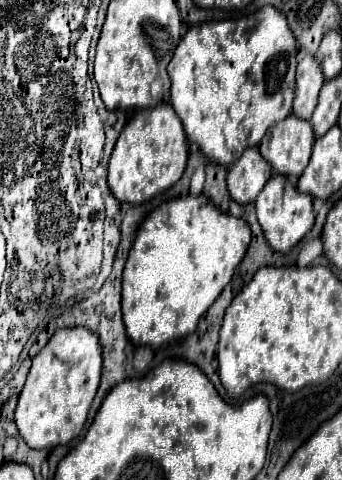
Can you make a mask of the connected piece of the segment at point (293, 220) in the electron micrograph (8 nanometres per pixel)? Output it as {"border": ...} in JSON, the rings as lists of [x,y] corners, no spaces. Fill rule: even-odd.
{"border":[[[275,173],[271,175],[271,181],[263,187],[263,193],[255,199],[257,207],[257,219],[263,227],[263,233],[267,237],[267,243],[279,251],[289,253],[291,247],[295,247],[305,233],[311,231],[315,223],[315,211],[313,211],[313,197],[309,193],[299,193],[295,185],[291,185],[283,175]]]}

